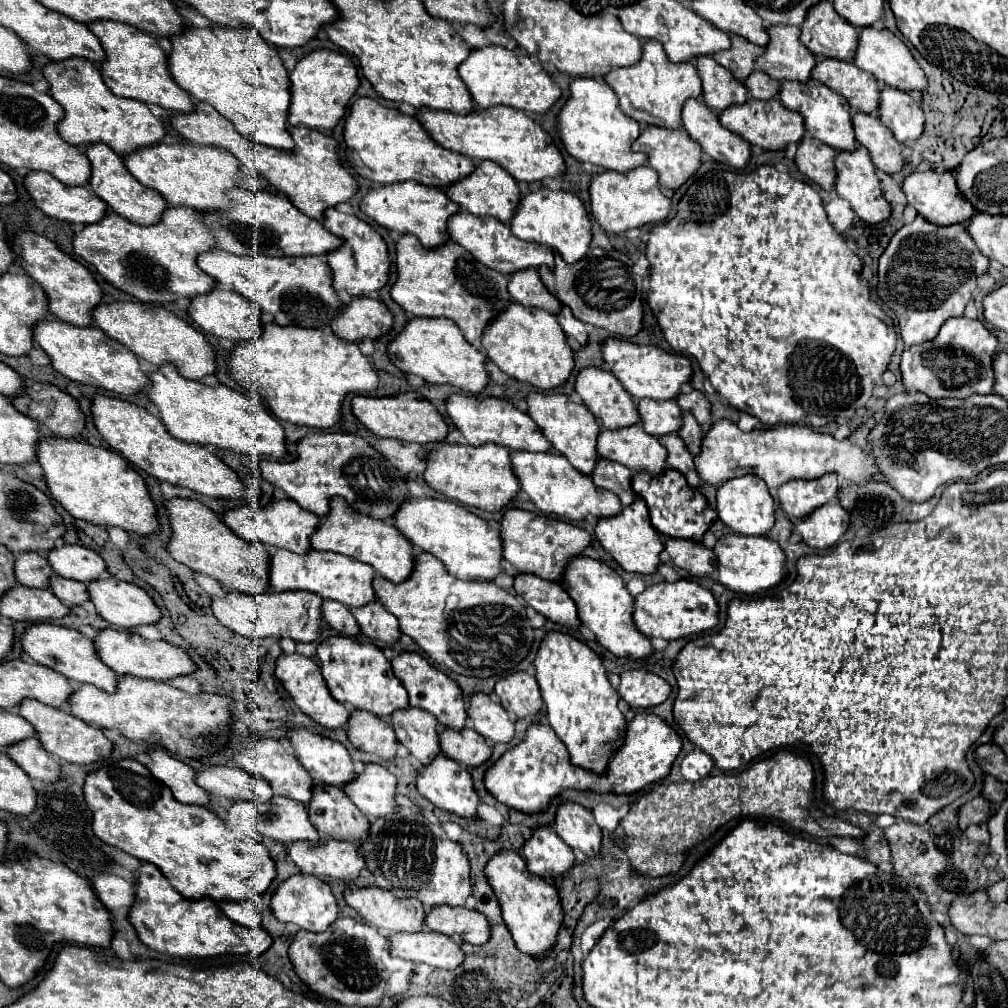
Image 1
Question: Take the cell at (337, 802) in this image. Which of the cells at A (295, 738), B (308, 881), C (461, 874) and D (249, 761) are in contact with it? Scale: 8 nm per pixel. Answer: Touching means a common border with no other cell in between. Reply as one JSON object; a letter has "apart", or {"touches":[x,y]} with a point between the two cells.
{"A":{"touches":[329,785]},"B":"apart","C":{"touches":[369,833]},"D":{"touches":[311,796]}}

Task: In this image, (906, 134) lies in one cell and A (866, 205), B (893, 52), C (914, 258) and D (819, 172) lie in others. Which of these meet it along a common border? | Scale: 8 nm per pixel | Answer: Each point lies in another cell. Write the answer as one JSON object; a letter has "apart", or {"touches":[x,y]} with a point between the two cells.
{"A":"apart","B":{"touches":[896,87]},"C":"apart","D":"apart"}

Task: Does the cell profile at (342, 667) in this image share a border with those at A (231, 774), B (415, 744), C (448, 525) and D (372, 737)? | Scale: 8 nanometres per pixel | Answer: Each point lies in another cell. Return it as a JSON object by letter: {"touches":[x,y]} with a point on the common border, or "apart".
{"A":"apart","B":{"touches":[399,711]},"C":"apart","D":{"touches":[370,713]}}

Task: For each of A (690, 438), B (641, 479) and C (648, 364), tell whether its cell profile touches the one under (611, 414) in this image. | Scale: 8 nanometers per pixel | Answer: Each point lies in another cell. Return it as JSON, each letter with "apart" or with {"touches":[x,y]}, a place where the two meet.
{"A":"apart","B":"apart","C":{"touches":[620,383]}}

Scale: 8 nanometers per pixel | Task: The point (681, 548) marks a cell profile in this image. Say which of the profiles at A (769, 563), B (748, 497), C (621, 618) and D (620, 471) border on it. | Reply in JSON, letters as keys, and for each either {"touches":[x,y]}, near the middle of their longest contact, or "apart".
{"A":{"touches":[717,562]},"B":"apart","C":"apart","D":"apart"}

